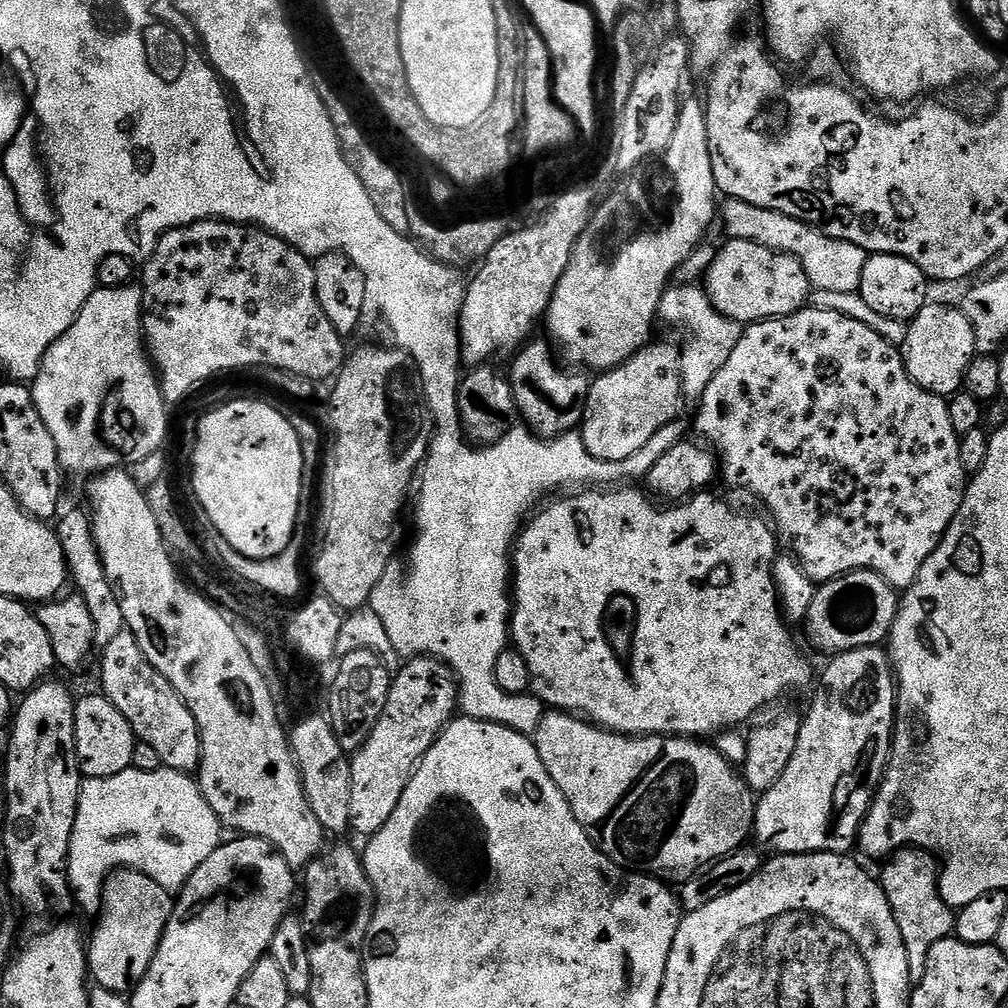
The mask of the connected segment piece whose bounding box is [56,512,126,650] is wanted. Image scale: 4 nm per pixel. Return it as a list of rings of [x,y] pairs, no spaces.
[[[72,512],[59,526],[56,526],[56,533],[63,547],[71,581],[73,585],[76,584],[77,593],[87,602],[87,608],[90,610],[91,617],[94,618],[96,625],[94,646],[102,650],[125,629],[126,625],[120,601],[116,599],[112,584],[106,578],[100,551],[92,534],[92,521],[85,513],[83,516],[80,512]]]

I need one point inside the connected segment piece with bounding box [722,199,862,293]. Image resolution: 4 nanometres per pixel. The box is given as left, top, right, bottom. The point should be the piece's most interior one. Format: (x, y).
(833, 265)

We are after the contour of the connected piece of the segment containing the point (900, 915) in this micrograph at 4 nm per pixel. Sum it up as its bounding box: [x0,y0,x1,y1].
[878,850,954,982]

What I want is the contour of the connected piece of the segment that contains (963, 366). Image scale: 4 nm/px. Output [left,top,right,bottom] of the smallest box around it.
[902,302,976,398]

